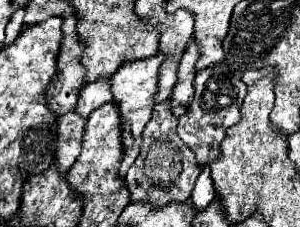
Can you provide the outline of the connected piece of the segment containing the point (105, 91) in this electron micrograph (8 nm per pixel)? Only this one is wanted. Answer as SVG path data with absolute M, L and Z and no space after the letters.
M100 77L100 81L92 81L92 85L82 87L76 111L88 117L96 107L108 101L112 101L112 83L110 83L110 77Z

